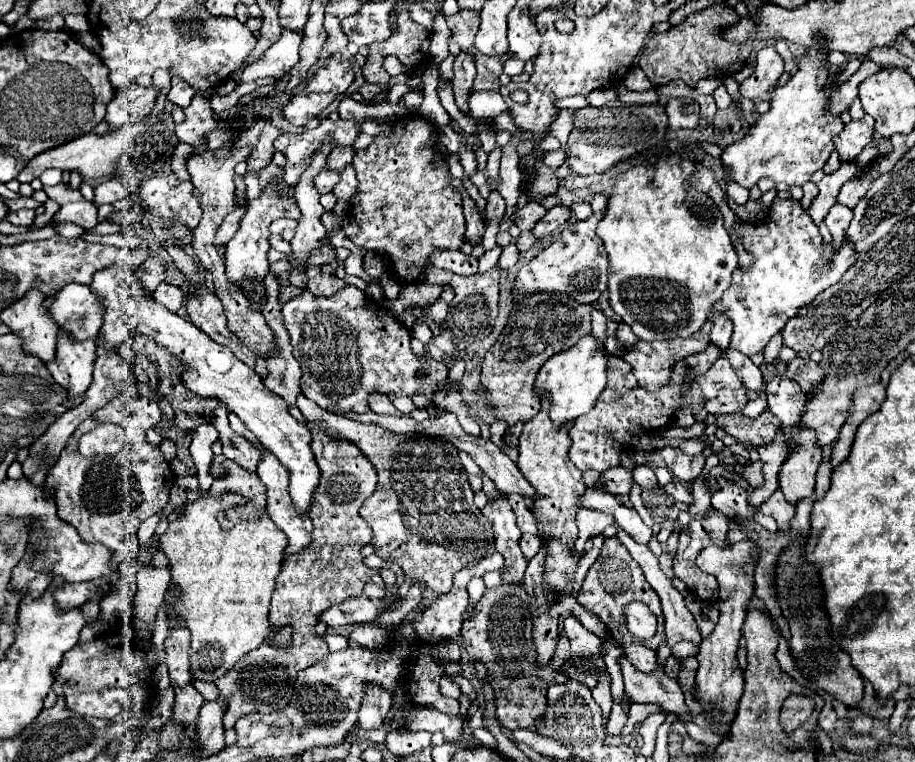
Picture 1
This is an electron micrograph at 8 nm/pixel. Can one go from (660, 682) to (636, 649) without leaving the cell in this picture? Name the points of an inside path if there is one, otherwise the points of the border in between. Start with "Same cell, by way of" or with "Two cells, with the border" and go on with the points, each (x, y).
Two cells, with the border (623, 655), (641, 672), (651, 673), (656, 671), (659, 664), (656, 651)

